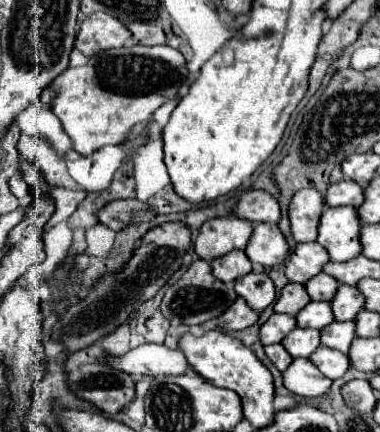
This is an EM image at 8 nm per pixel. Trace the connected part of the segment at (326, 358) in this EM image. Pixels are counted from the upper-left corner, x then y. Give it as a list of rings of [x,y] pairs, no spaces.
[[[319,347],[311,357],[309,357],[323,375],[327,375],[329,379],[339,379],[345,375],[345,371],[351,367],[351,361],[347,355],[329,349],[329,347]]]

